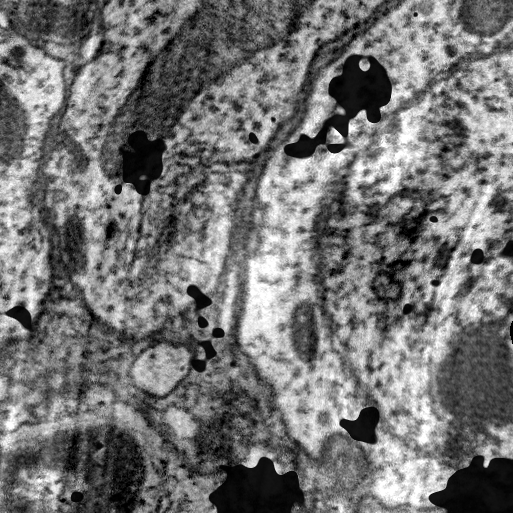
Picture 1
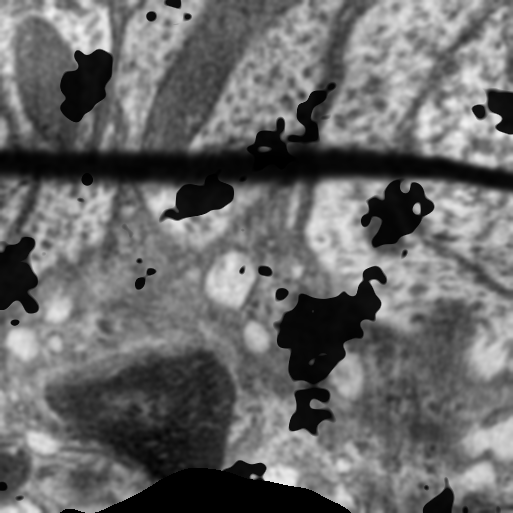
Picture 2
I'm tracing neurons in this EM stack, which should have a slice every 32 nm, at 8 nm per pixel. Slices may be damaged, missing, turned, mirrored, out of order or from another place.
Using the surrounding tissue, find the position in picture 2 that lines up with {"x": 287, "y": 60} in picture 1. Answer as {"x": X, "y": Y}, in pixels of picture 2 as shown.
{"x": 315, "y": 17}

